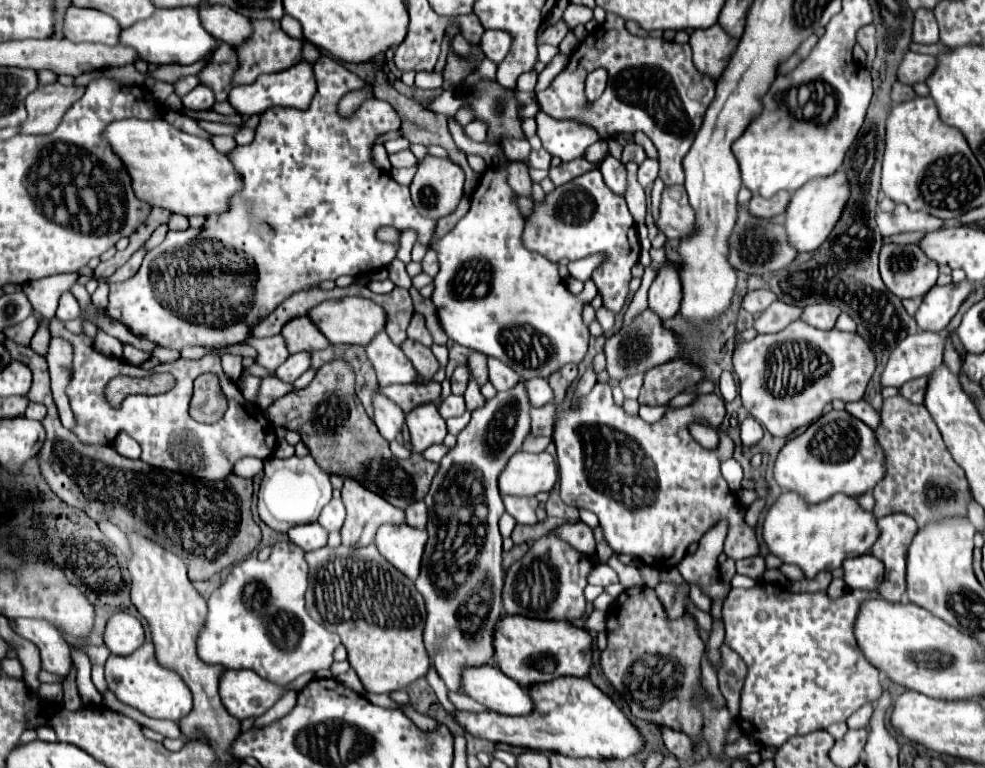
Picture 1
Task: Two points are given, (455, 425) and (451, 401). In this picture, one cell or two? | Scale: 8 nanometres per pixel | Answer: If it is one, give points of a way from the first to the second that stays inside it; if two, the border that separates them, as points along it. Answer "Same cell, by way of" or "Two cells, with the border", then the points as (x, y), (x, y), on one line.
Two cells, with the border (446, 421), (449, 418), (462, 416), (466, 411)

